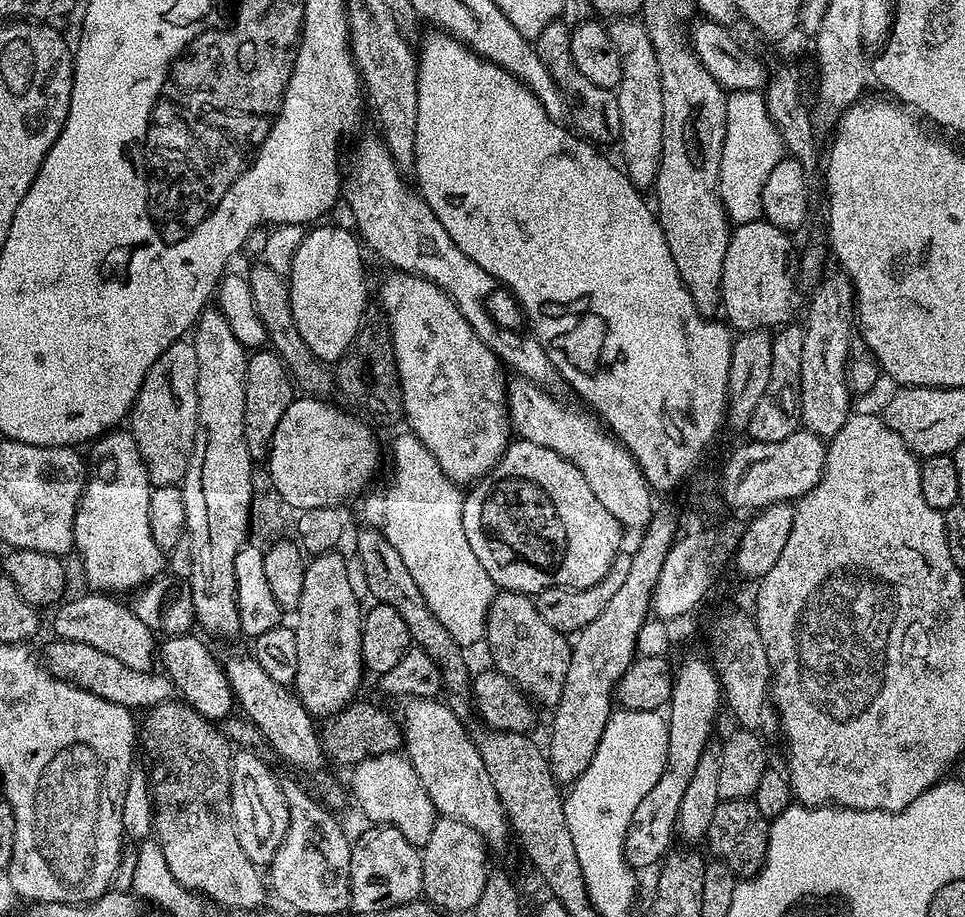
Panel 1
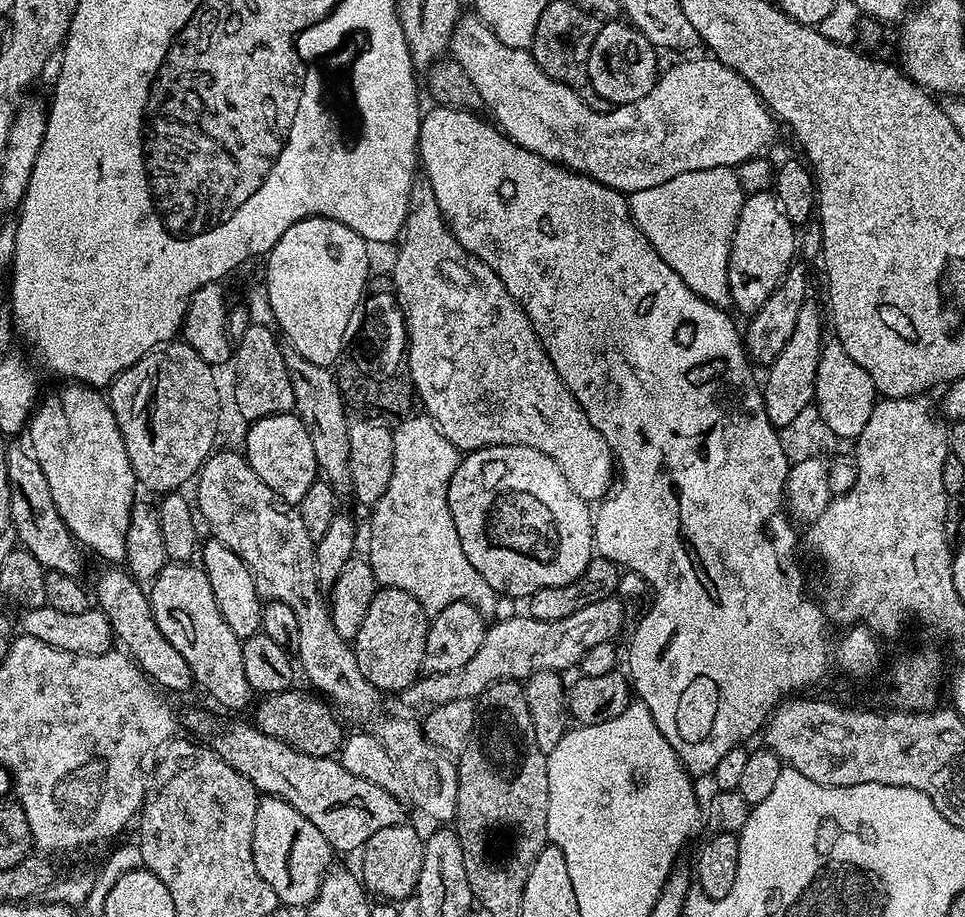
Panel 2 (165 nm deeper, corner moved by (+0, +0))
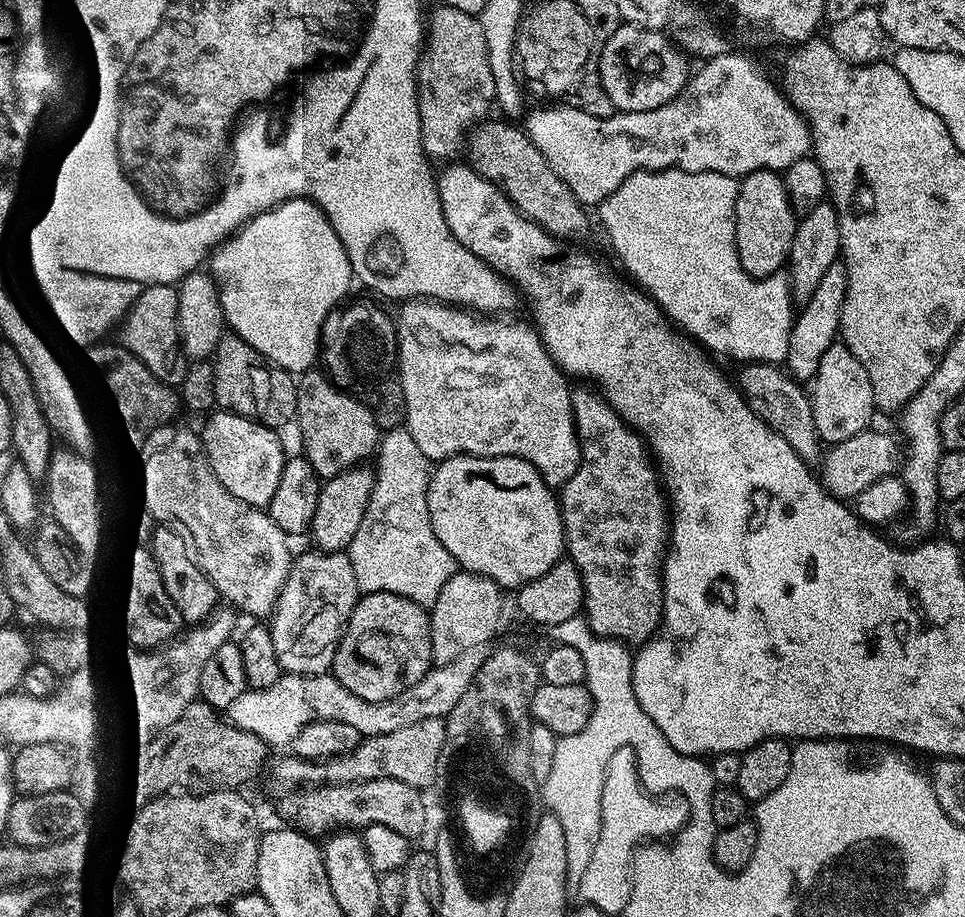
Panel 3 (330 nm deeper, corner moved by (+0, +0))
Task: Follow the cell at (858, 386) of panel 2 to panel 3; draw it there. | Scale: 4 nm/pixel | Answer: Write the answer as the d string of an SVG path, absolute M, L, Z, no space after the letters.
M842 342L832 344L830 349L826 350L812 386L814 386L814 390L811 389L810 392L812 413L816 432L823 443L831 446L869 429L872 416L876 414L870 378L866 368L854 358L849 348Z

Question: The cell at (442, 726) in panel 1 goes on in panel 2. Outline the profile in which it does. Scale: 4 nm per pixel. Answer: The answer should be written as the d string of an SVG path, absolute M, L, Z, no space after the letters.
M221 450L213 451L212 455L205 460L204 465L200 468L198 475L195 477L194 485L196 484L196 500L194 496L194 504L198 509L198 516L201 521L204 520L208 523L208 528L211 535L218 541L222 542L230 550L234 550L234 554L238 554L238 558L242 558L242 562L245 566L249 568L252 572L252 577L255 580L255 588L258 590L260 596L265 600L277 600L280 604L285 604L286 607L292 611L292 616L296 619L296 652L295 655L298 657L298 668L304 671L304 676L313 684L311 687L315 689L321 697L327 698L333 705L345 708L352 716L357 716L360 720L365 720L366 723L372 724L370 726L370 731L373 736L378 738L378 742L382 742L382 746L386 746L386 750L390 754L390 758L394 758L394 762L398 766L398 774L402 774L402 788L403 791L408 791L408 796L412 799L412 804L420 812L425 812L430 819L436 820L432 822L444 822L447 818L455 817L456 815L456 803L458 802L458 774L456 773L456 764L454 763L453 757L451 755L445 754L440 751L439 748L434 747L429 740L424 737L423 727L419 723L416 724L412 720L407 720L404 716L384 716L381 720L376 720L376 715L380 712L380 699L382 699L382 693L380 689L374 687L370 682L366 682L366 674L362 674L362 670L358 670L358 658L356 657L355 647L347 639L344 639L342 634L335 629L334 622L329 616L330 608L324 600L320 597L320 592L316 587L318 587L318 581L316 578L316 546L313 540L310 538L310 534L306 534L306 526L302 526L302 518L300 517L299 511L293 505L288 504L283 500L278 494L274 494L274 490L270 490L270 486L266 486L266 482L262 482L262 478L258 478L258 474L254 474L252 467L248 465L247 459L239 451L236 452L220 452Z

